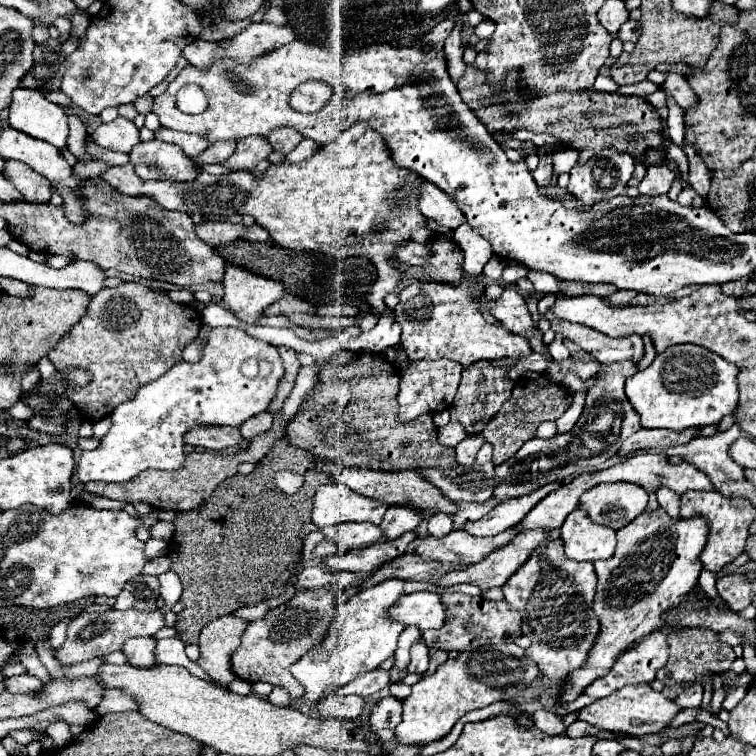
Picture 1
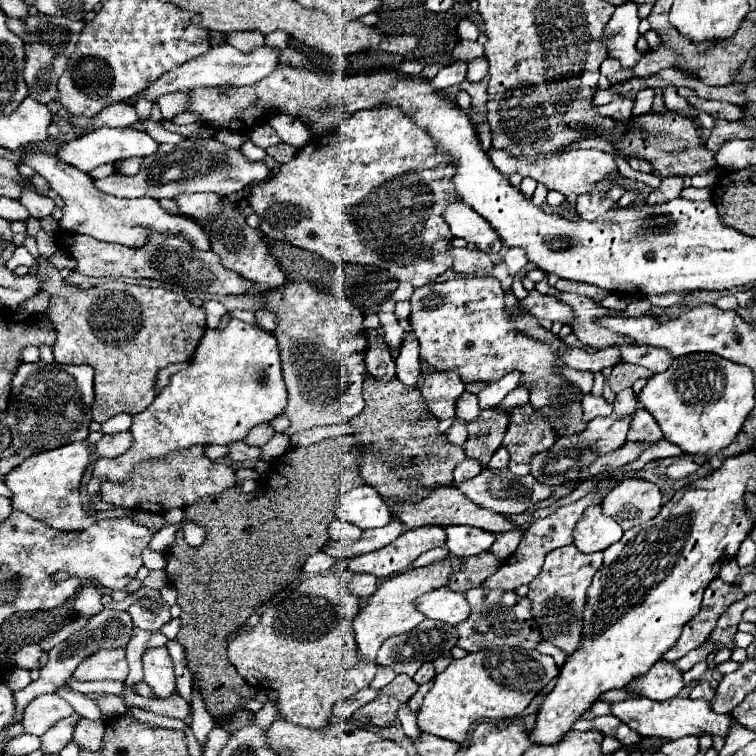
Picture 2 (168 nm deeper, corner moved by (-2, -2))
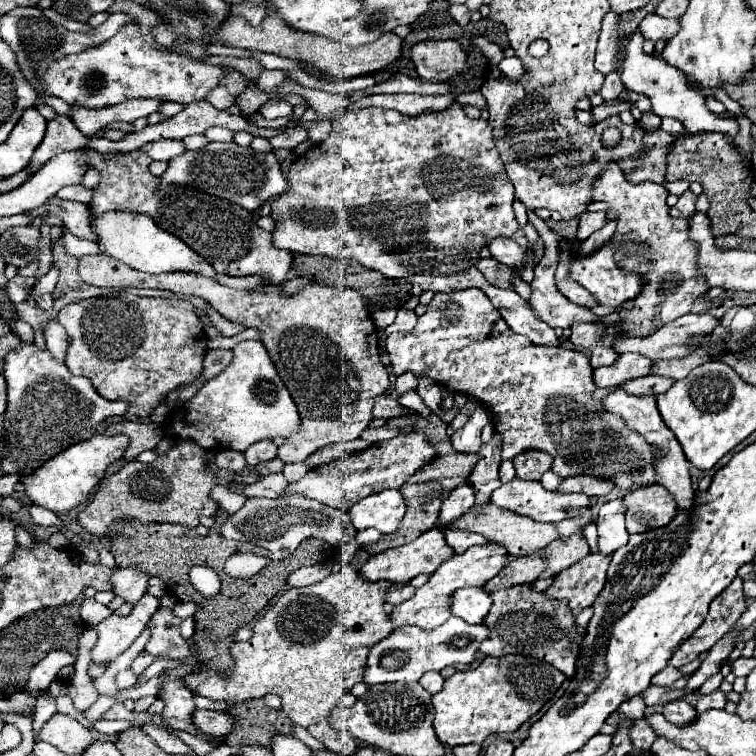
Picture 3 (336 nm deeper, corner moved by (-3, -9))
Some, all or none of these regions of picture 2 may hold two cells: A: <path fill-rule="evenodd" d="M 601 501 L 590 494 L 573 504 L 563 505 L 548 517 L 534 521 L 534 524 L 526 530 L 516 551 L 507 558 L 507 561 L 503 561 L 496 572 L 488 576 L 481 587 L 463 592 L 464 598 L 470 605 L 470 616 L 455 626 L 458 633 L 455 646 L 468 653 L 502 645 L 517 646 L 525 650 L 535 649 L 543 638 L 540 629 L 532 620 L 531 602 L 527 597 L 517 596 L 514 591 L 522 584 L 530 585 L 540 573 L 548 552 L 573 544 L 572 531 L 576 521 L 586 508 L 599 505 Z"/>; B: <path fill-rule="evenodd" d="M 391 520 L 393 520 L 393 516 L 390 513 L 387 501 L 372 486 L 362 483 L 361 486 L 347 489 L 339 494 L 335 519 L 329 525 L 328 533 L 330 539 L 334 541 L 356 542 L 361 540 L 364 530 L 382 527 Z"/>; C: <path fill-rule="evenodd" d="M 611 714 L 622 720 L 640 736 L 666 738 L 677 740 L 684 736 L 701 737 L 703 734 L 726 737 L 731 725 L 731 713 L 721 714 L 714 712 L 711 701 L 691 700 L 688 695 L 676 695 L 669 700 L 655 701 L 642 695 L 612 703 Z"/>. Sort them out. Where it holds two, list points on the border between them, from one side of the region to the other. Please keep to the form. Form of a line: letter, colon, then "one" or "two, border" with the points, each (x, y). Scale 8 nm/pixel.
A: two, border (480, 587), (497, 588), (513, 591)
B: two, border (335, 519), (338, 518), (351, 522), (363, 530)
C: one

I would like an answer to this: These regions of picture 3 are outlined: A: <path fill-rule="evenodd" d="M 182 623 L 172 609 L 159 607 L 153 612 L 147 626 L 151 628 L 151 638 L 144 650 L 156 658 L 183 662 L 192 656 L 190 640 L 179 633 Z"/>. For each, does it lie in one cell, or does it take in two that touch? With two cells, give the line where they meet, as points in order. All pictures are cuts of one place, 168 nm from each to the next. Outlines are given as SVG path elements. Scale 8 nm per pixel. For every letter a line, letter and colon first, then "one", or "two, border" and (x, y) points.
A: one

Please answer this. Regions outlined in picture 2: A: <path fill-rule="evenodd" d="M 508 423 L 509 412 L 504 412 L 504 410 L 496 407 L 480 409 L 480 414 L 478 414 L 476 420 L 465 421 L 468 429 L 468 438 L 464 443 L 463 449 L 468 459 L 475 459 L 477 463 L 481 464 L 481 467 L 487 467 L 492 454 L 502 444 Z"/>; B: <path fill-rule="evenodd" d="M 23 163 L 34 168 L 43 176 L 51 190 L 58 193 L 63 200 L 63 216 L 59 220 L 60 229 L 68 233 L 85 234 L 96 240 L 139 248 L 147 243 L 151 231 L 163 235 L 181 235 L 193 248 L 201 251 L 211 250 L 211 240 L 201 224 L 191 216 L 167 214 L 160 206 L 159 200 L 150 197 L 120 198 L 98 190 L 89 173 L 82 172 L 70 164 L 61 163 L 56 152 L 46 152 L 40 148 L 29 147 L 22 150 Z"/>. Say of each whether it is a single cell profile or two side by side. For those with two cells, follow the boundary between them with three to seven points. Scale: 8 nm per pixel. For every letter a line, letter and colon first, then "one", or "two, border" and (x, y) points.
A: one
B: one

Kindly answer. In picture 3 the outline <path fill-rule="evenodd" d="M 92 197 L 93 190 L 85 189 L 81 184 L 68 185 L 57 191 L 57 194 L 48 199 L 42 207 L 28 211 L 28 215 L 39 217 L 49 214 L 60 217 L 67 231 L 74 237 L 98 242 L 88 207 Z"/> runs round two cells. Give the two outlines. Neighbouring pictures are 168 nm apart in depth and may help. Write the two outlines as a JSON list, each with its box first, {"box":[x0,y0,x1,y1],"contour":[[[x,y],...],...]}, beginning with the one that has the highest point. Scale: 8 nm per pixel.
[{"box":[54,184,93,204],"contour":[[[81,184],[68,185],[57,191],[54,197],[62,200],[77,201],[78,203],[89,204],[93,197],[93,190],[85,189]]]},{"box":[28,197,98,242],"contour":[[[51,197],[42,207],[28,211],[28,215],[32,217],[46,214],[60,217],[65,223],[67,231],[71,232],[74,237],[98,242],[98,235],[92,225],[92,214],[88,204]]]}]

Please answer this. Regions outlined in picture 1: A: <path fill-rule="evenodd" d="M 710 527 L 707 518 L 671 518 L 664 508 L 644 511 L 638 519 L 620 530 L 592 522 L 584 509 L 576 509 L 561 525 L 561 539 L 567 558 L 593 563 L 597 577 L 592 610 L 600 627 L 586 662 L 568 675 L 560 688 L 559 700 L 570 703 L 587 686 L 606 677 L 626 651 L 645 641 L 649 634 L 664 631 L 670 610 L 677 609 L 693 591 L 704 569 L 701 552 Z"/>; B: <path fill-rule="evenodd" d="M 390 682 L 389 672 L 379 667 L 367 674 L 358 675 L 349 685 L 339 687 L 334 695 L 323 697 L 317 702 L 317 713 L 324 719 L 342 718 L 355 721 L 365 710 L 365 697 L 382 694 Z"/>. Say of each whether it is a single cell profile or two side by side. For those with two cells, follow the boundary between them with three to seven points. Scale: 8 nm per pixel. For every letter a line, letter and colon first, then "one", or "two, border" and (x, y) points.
A: two, border (617, 531), (613, 553), (609, 557), (597, 559), (593, 563)
B: two, border (335, 692), (338, 696), (355, 694), (364, 697)

